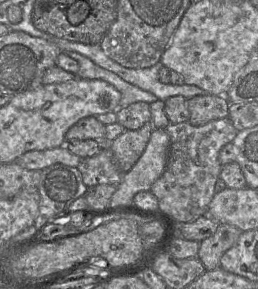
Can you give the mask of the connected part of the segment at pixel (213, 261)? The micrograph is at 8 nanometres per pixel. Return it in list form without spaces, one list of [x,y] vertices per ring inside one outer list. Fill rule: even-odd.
[[[219,224],[218,230],[212,236],[199,243],[197,258],[206,271],[220,267],[221,257],[238,241],[241,233],[235,226]]]

